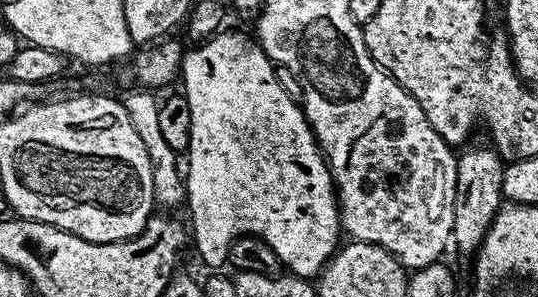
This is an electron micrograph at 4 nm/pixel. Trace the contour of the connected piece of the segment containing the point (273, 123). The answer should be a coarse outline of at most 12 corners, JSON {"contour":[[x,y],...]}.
{"contour":[[254,37],[183,55],[207,268],[251,235],[296,278],[341,245],[303,107]]}

